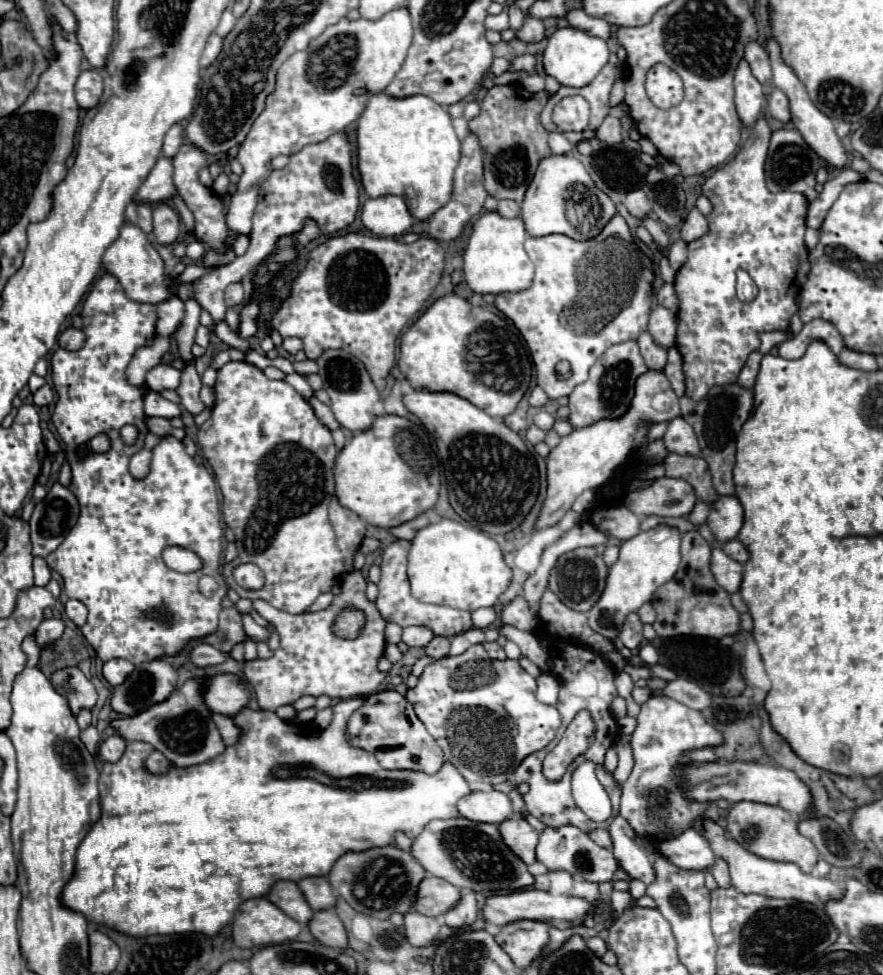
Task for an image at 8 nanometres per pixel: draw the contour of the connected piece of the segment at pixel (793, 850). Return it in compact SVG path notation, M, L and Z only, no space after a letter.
M749 801L735 803L727 815L727 831L749 853L763 857L763 859L771 859L771 861L795 863L801 867L803 873L809 873L819 859L815 845L799 833L797 819L791 817L785 809L775 807L775 805L749 803Z

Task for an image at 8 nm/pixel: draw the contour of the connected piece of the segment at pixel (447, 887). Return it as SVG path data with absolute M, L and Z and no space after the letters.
M425 877L421 881L417 903L413 905L415 911L427 915L427 917L439 917L447 913L451 907L455 907L461 899L461 889L447 883L439 877Z

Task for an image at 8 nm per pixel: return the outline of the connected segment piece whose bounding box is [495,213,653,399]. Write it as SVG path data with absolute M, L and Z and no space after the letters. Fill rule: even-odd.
M619 213L593 239L575 241L561 233L543 235L543 237L527 237L525 251L535 263L533 285L519 293L497 295L495 307L503 315L507 315L525 337L531 349L531 357L537 367L537 385L551 399L559 399L563 395L569 395L577 385L581 385L587 379L591 365L605 353L607 347L637 339L637 335L647 329L647 319L653 309L653 287L651 287L653 261L639 249L625 219ZM559 361L571 363L573 375L569 379L559 379L555 375L555 365Z

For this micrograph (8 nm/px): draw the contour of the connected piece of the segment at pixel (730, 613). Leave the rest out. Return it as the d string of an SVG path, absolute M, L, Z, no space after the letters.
M689 531L681 539L681 565L675 577L659 587L653 597L653 607L657 609L657 621L653 623L659 637L711 637L721 639L725 635L735 635L741 629L741 615L731 605L729 593L717 585L711 573L711 551L713 545L707 543L699 531Z

